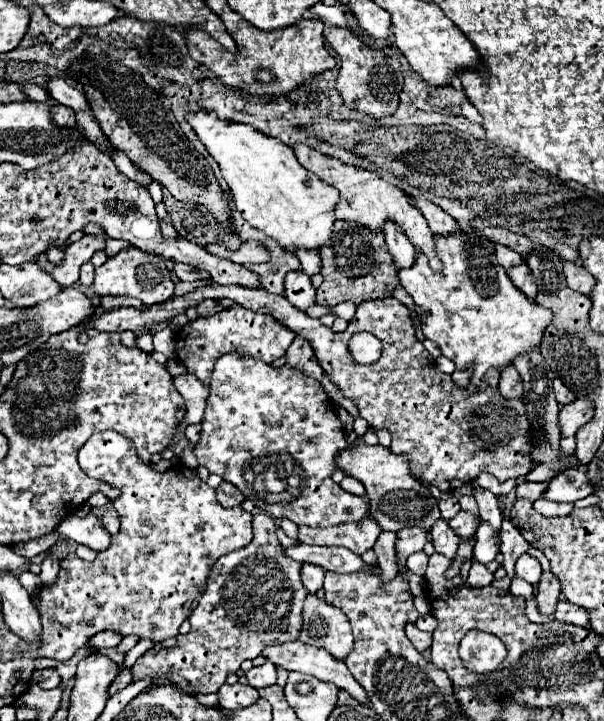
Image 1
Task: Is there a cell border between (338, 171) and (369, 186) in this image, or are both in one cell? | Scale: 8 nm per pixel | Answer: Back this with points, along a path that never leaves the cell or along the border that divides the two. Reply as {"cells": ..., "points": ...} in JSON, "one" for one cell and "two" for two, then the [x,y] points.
{"cells":"one","points":[[350,189]]}

